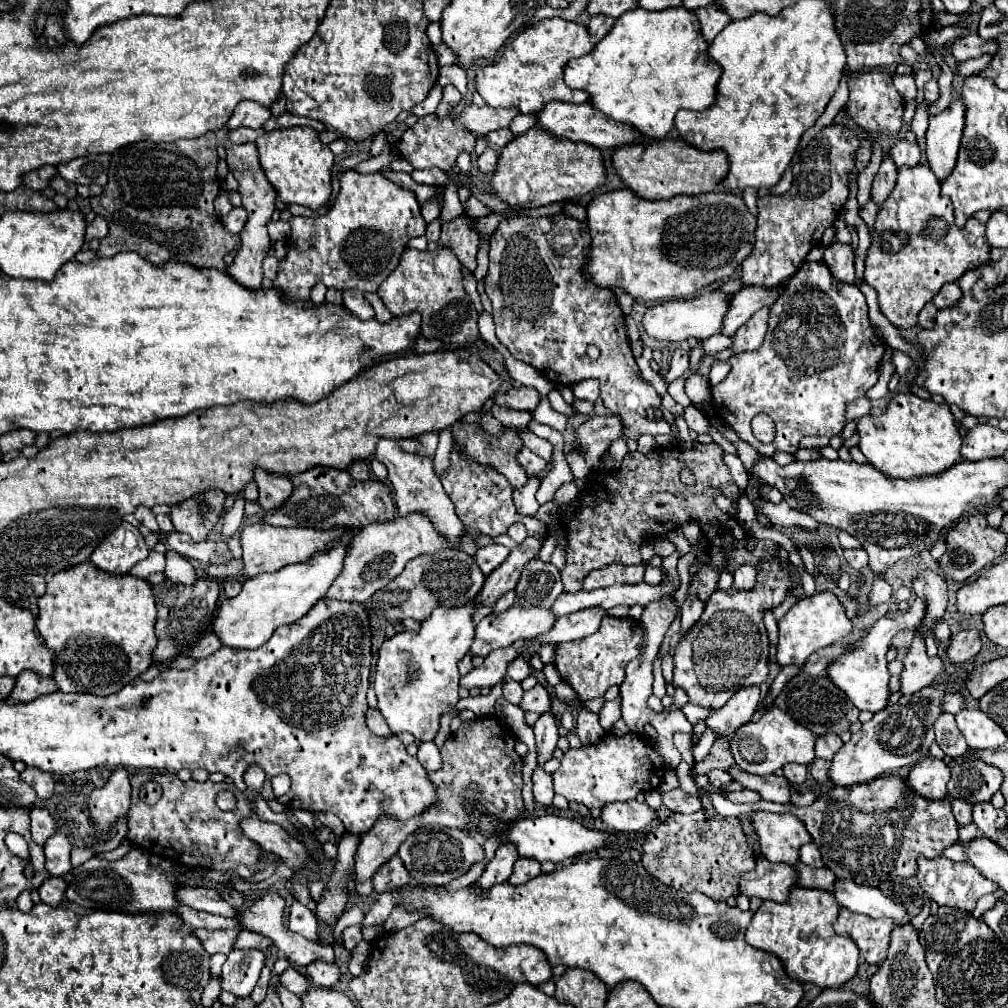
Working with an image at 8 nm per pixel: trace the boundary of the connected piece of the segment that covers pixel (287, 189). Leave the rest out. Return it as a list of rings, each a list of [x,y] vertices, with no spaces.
[[[293,126],[287,130],[265,132],[257,142],[259,162],[267,180],[277,190],[285,204],[301,204],[311,210],[323,208],[331,198],[331,168],[333,152],[319,140],[319,134],[309,126]]]

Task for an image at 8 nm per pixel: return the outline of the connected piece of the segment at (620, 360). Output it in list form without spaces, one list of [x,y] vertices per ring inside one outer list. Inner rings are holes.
[[[513,216],[503,218],[499,228],[491,236],[491,250],[489,250],[489,272],[485,276],[485,292],[493,302],[493,320],[497,328],[497,338],[501,344],[507,346],[513,358],[523,360],[535,366],[547,380],[555,384],[577,384],[587,378],[599,380],[601,400],[611,414],[617,414],[625,426],[623,438],[639,438],[641,434],[669,434],[669,422],[661,414],[661,398],[655,388],[645,382],[639,374],[637,362],[631,354],[629,340],[625,336],[625,318],[617,304],[613,290],[599,290],[583,280],[581,264],[583,256],[569,256],[567,248],[555,248],[553,234],[563,232],[565,220],[557,216],[543,216],[543,218],[527,218],[527,216]],[[595,344],[601,350],[597,360],[587,356],[587,346]]]

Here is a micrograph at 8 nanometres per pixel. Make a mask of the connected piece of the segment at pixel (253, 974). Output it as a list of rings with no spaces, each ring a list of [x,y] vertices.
[[[233,950],[223,964],[221,990],[231,992],[237,998],[247,998],[259,980],[263,964],[265,954],[261,950]]]

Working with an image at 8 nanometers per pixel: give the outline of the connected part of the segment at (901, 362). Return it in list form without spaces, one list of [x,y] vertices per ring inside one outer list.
[[[893,350],[893,354],[891,354],[891,362],[895,364],[899,376],[909,374],[909,370],[911,370],[911,366],[913,366],[913,364],[911,364],[911,358],[909,358],[907,354],[901,354],[899,350]]]

